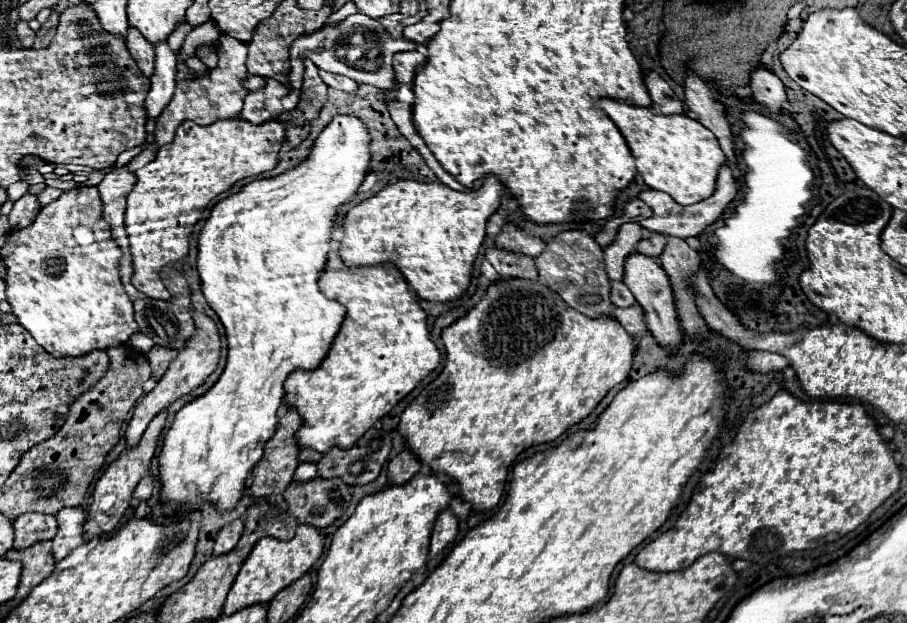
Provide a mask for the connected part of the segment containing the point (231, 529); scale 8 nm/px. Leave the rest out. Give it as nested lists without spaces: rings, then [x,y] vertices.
[[[233,520],[229,524],[225,524],[217,536],[215,536],[215,546],[213,546],[213,554],[225,554],[229,552],[231,548],[235,548],[239,536],[243,532],[243,520]]]

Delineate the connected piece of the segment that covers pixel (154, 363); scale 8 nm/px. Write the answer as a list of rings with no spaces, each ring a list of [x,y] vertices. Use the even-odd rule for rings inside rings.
[[[153,346],[153,348],[151,348],[151,352],[147,354],[147,358],[149,358],[149,362],[151,362],[153,376],[155,376],[157,380],[165,374],[165,370],[167,370],[167,366],[171,364],[173,356],[175,356],[175,352],[173,352],[171,348],[163,348],[163,346]]]

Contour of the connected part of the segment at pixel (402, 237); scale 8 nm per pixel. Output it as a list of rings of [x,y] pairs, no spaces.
[[[489,174],[485,182],[477,190],[457,192],[445,186],[439,180],[433,182],[417,182],[417,180],[395,180],[381,188],[375,196],[363,200],[353,206],[343,222],[345,234],[339,244],[339,254],[345,266],[375,266],[383,262],[395,262],[403,272],[405,280],[415,288],[419,298],[433,302],[447,302],[461,296],[471,280],[471,268],[485,240],[485,228],[491,214],[501,206],[501,198],[505,194],[503,182]]]

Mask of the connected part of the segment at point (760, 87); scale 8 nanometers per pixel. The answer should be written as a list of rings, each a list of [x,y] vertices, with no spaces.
[[[763,64],[751,72],[751,92],[753,98],[767,106],[771,112],[779,112],[787,100],[783,82],[773,74],[773,70],[765,68]]]

